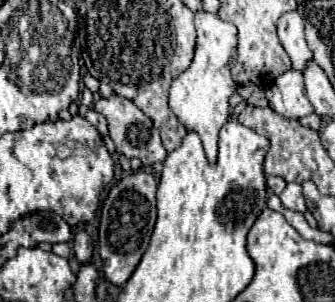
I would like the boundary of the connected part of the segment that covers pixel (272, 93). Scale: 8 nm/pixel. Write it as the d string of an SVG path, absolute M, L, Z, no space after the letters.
M288 70L276 78L274 84L266 88L266 98L274 112L290 120L300 120L314 112L312 104L306 98L304 76L296 70Z

